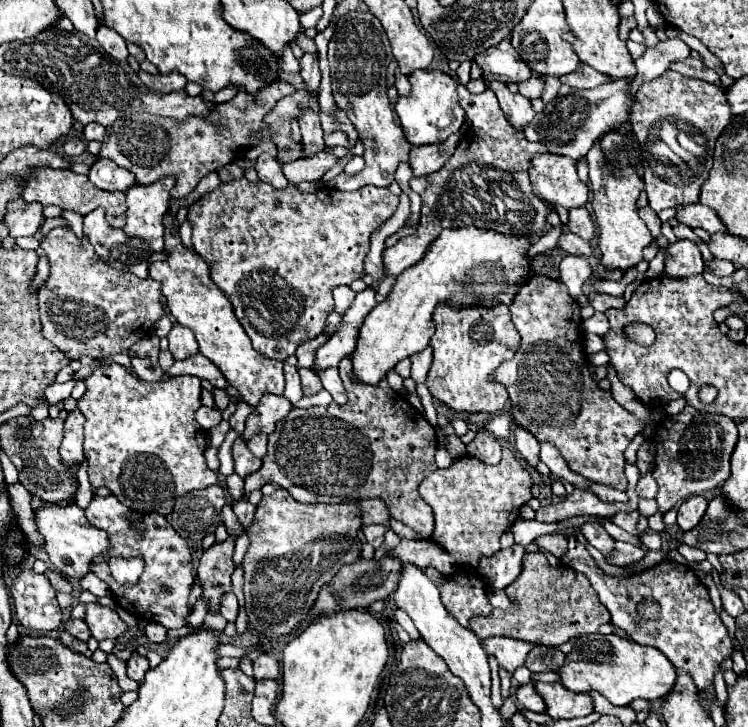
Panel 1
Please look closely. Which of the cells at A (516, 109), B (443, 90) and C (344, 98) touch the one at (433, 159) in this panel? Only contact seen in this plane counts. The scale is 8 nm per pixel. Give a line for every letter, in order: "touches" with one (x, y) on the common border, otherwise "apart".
A: apart
B: touches (435, 142)
C: touches (408, 153)

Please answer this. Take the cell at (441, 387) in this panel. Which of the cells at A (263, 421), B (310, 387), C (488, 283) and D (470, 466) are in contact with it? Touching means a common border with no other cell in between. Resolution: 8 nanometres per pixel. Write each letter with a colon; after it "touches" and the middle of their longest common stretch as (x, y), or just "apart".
A: apart
B: apart
C: touches (459, 305)
D: apart

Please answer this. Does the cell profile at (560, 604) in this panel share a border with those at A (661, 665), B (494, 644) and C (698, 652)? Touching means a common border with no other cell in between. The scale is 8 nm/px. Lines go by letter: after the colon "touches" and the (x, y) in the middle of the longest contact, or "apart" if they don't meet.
A: touches (587, 633)
B: touches (509, 637)
C: touches (592, 589)

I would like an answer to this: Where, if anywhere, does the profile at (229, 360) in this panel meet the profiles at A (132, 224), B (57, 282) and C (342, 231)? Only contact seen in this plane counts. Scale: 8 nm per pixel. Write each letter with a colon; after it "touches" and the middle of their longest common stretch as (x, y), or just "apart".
A: touches (163, 230)
B: touches (157, 282)
C: touches (233, 308)

